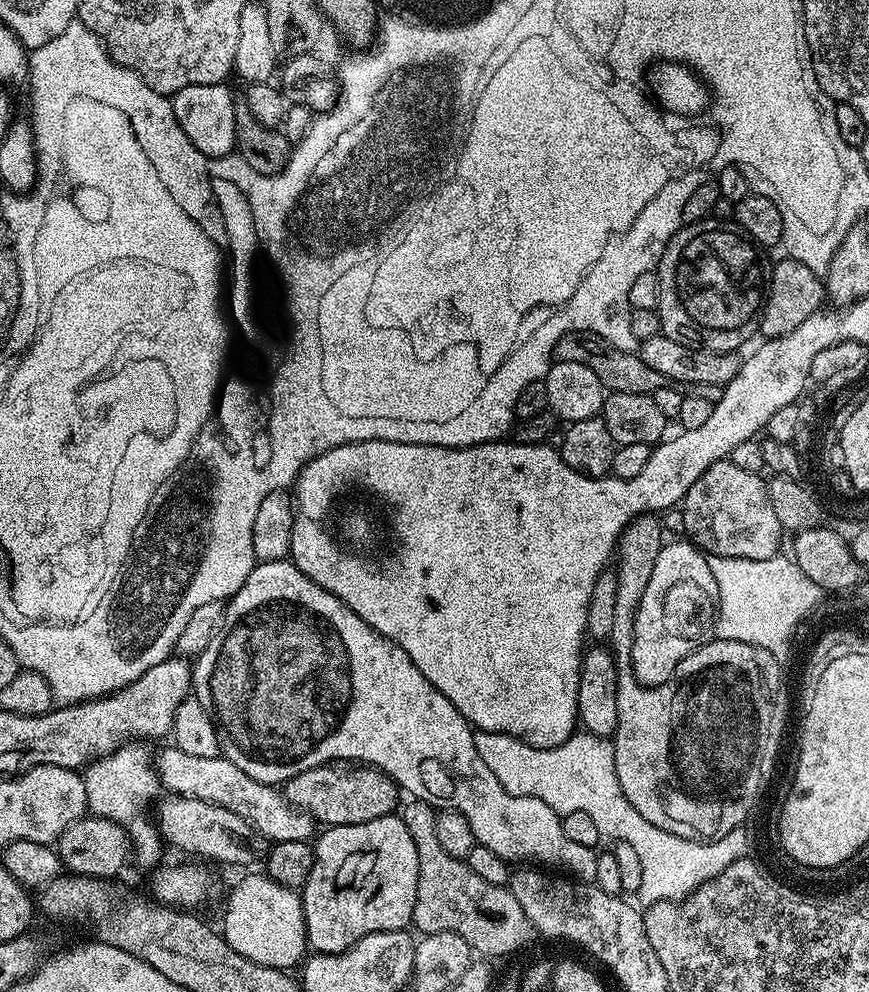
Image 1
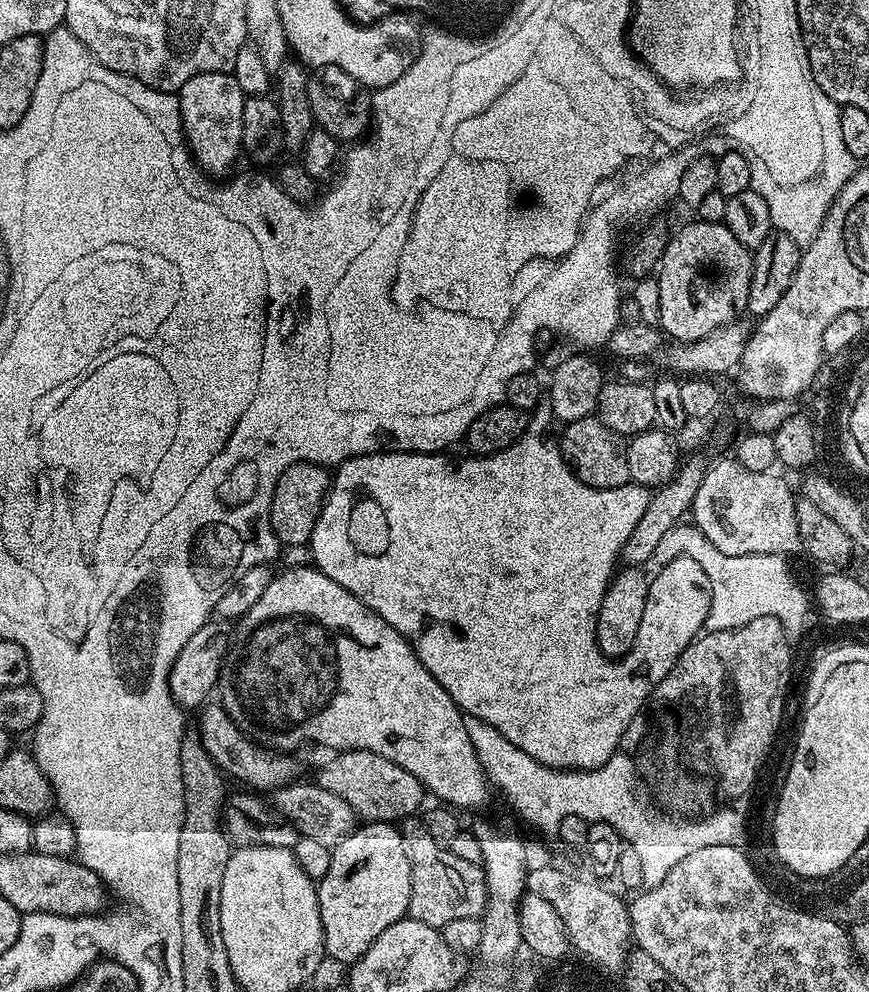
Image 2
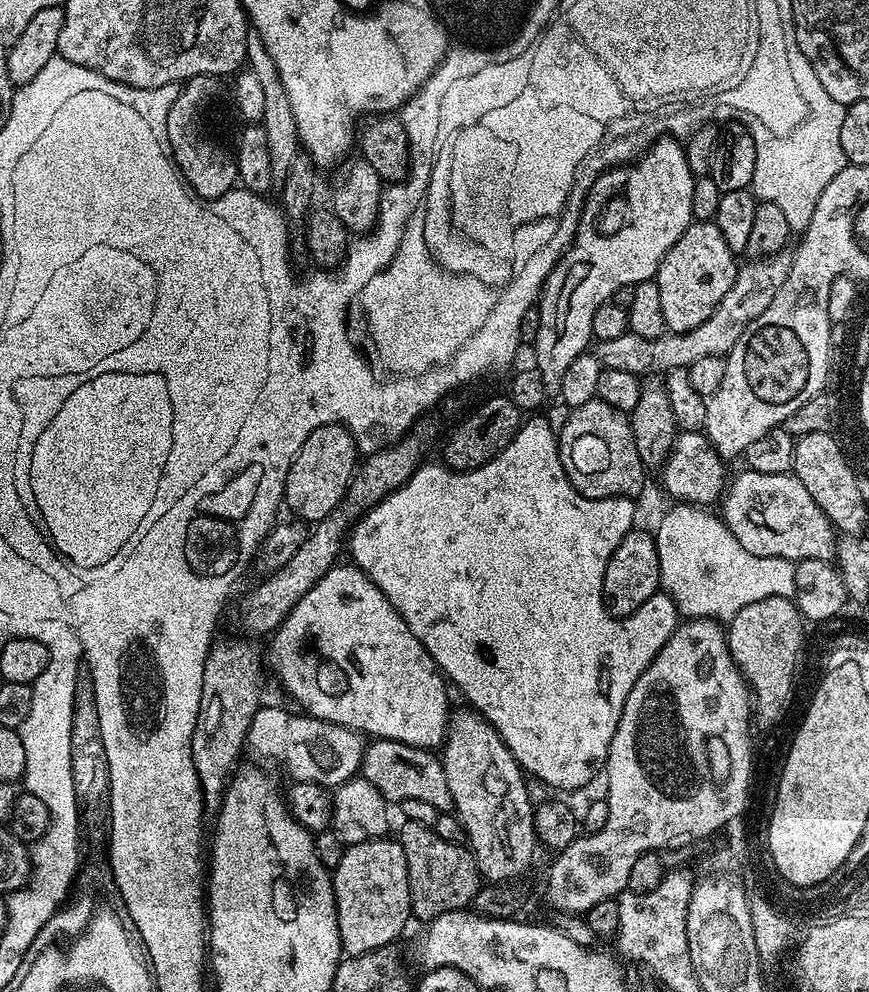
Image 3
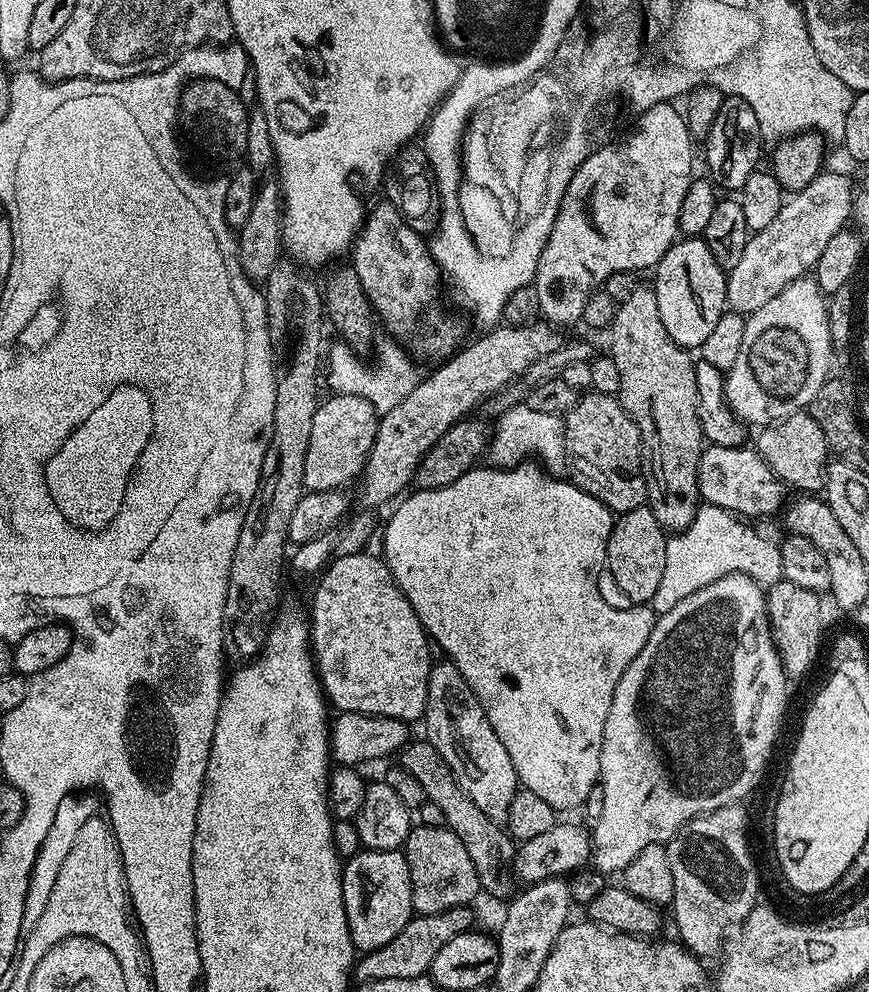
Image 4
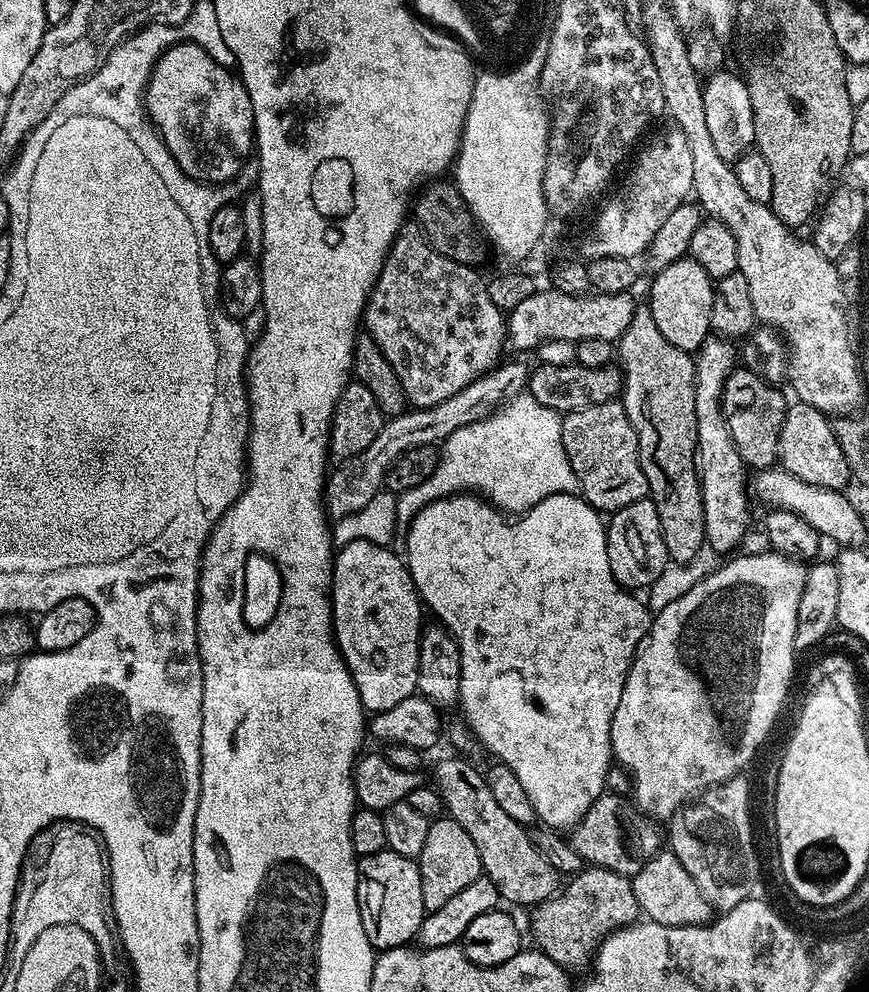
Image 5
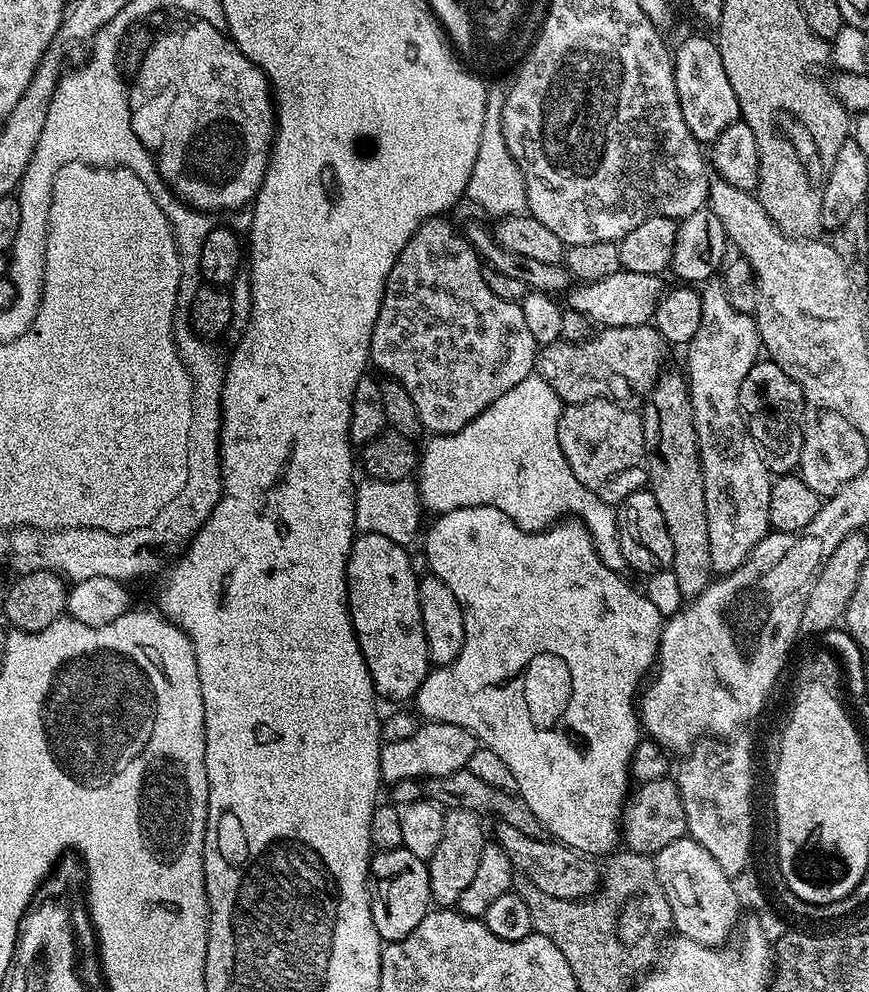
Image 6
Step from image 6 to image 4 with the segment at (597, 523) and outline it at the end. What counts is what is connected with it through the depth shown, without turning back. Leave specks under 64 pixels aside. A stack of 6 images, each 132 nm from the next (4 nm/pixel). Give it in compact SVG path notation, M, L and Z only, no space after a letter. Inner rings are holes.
M527 406L506 410L495 421L486 456L497 468L512 468L516 464L525 463L529 458L535 458L545 472L557 478L563 477L564 471L567 473L570 468L564 441L563 419L554 414L530 410Z

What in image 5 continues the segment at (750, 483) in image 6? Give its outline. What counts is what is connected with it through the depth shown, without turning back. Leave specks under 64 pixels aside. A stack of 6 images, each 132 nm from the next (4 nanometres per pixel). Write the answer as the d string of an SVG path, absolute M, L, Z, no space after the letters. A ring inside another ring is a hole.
M712 334L712 335L709 335L709 337L708 337L708 339L707 339L707 340L705 340L705 341L704 341L704 345L702 345L702 347L700 347L700 351L699 351L699 352L697 352L697 353L695 353L695 356L694 356L694 359L695 359L695 362L696 362L696 377L695 377L695 378L694 378L694 414L695 414L695 415L696 415L696 472L697 472L697 474L698 474L698 475L700 475L700 489L701 489L701 490L702 490L702 502L703 502L703 503L704 503L704 521L705 521L705 522L706 522L706 530L705 530L705 531L704 531L704 534L705 534L705 537L706 537L706 540L707 540L707 543L708 543L708 544L709 544L709 547L710 547L710 548L712 548L712 550L713 550L713 551L714 551L714 552L716 552L716 553L718 553L718 554L723 554L723 552L728 552L728 551L729 551L729 552L728 552L728 553L731 553L731 552L732 552L732 551L733 551L733 550L736 550L736 549L732 549L732 550L731 550L731 548L736 548L736 547L738 547L738 546L739 546L739 544L740 544L740 539L742 539L742 538L743 538L743 536L744 536L744 535L746 535L746 534L747 534L747 532L748 532L748 519L750 519L750 518L751 518L751 516L752 516L752 512L751 512L751 510L750 510L750 509L748 509L748 496L749 496L749 500L750 500L750 476L749 476L749 473L748 473L748 472L747 472L747 471L746 471L746 465L745 465L745 462L744 462L744 459L742 459L742 457L741 457L741 456L740 456L740 455L739 455L739 454L738 454L738 446L736 446L736 445L735 445L735 444L734 444L734 438L733 438L733 437L732 437L732 435L731 435L731 434L730 434L730 430L729 430L729 429L728 429L728 426L727 426L727 424L726 424L726 418L725 418L725 417L724 417L724 410L723 410L723 407L722 407L722 405L723 405L723 402L724 402L724 383L725 383L725 382L726 382L726 378L727 378L727 377L728 377L728 376L729 376L729 375L730 375L730 374L731 374L731 372L732 372L732 369L733 369L733 368L735 368L735 367L737 367L737 364L738 364L738 352L737 352L737 356L736 356L736 352L735 352L735 350L734 350L734 349L732 349L732 348L731 348L731 346L730 346L730 345L728 345L728 344L727 344L727 343L728 343L728 344L731 344L731 343L729 343L729 341L728 341L728 340L727 340L727 339L724 339L724 338L721 338L721 337L720 337L720 336L719 336L719 335L716 335L716 334Z

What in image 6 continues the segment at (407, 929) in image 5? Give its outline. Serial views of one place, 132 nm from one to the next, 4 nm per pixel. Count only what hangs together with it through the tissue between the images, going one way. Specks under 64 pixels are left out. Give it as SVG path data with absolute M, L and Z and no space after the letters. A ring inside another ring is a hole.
M403 847L376 852L370 865L368 900L372 904L370 914L374 914L374 930L378 930L381 941L406 938L433 907L426 861L414 858L414 854Z

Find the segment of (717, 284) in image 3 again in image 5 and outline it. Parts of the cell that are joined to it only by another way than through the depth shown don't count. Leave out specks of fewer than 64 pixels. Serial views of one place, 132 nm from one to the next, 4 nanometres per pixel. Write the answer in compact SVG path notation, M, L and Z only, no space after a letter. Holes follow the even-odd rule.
M685 258L666 266L651 278L652 293L646 304L654 314L658 330L662 330L662 335L672 345L678 346L678 350L693 354L699 352L712 332L712 307L716 293L712 277L702 270L702 266L698 266L698 262Z

